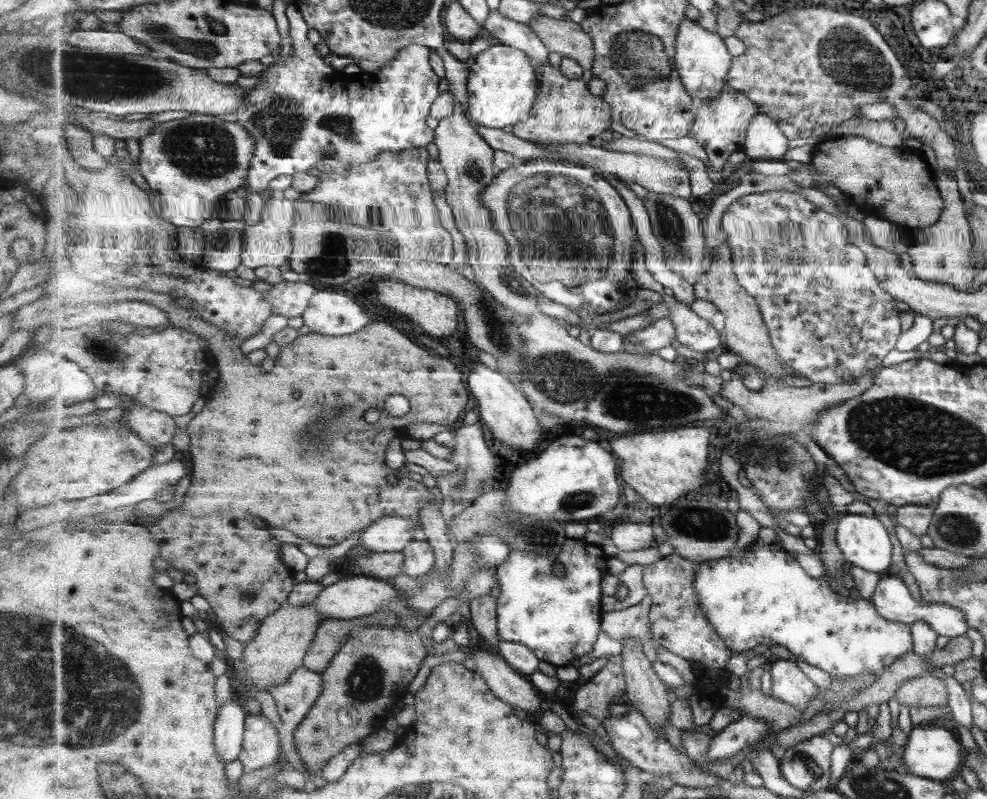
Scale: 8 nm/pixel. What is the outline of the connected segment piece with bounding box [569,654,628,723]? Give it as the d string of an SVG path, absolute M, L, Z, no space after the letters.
M611 655L606 665L576 692L569 711L575 719L588 713L603 723L613 718L609 713L611 703L627 703L627 690L624 658Z

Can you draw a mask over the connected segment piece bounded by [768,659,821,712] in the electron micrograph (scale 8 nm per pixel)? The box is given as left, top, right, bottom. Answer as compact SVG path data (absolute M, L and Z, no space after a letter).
M773 659L768 668L772 676L772 696L803 712L821 691L796 662Z

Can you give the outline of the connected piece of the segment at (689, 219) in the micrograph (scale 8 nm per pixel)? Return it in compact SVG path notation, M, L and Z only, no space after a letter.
M647 193L646 208L651 217L655 237L663 246L665 263L671 271L685 277L685 281L695 286L703 275L703 262L708 256L705 248L705 234L703 234L703 222L699 220L697 212L693 210L689 200L673 196L672 194Z

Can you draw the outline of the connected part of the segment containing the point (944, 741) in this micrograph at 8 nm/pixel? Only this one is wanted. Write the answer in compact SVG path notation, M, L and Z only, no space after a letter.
M913 727L907 734L905 743L904 764L909 774L924 778L942 781L952 777L961 770L964 750L959 740L945 728Z

